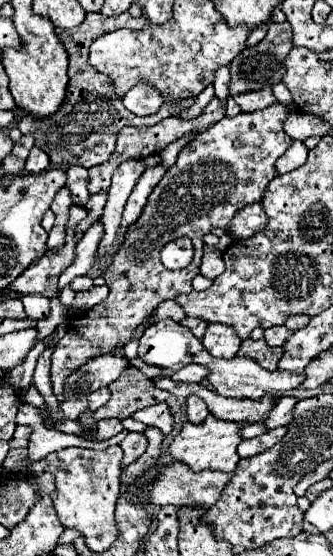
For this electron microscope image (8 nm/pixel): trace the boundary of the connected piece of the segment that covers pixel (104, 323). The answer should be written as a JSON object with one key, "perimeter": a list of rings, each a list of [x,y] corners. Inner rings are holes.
{"perimeter":[[[274,103],[254,113],[238,113],[232,119],[222,117],[180,151],[178,161],[154,187],[140,219],[126,231],[120,249],[104,269],[104,279],[110,289],[108,299],[82,313],[82,319],[72,317],[66,325],[66,335],[54,349],[52,389],[60,401],[64,399],[62,389],[66,375],[74,373],[90,359],[138,339],[144,333],[140,327],[152,321],[152,315],[162,301],[192,291],[192,279],[198,275],[202,259],[202,237],[210,227],[226,229],[238,207],[242,209],[244,205],[260,201],[266,185],[276,177],[274,163],[292,143],[282,129],[286,117],[288,109],[282,103]],[[180,237],[192,239],[194,259],[180,271],[164,269],[160,251],[168,241]]]}

